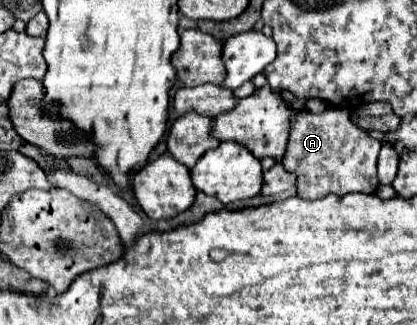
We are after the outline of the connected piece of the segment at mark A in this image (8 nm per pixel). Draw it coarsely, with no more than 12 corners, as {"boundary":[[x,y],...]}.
{"boundary":[[344,107],[294,111],[298,197],[374,193],[380,141]]}

